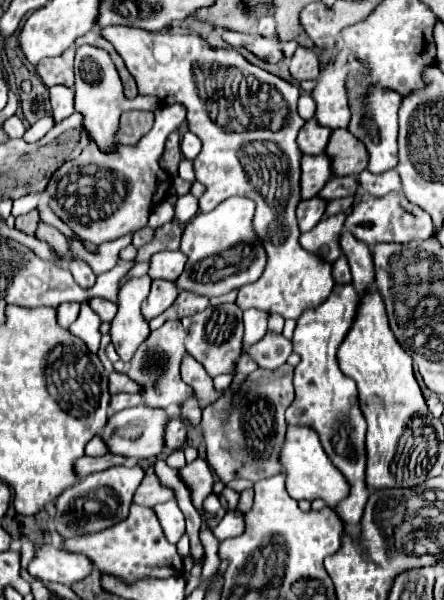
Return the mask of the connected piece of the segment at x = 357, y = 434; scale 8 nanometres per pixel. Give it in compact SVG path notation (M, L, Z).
M352 284L334 286L332 294L316 308L306 308L298 318L298 326L294 330L294 352L302 358L302 362L294 370L294 388L296 398L286 410L286 422L292 426L308 426L318 432L320 442L332 464L336 464L348 482L352 484L352 492L340 508L336 508L338 518L344 522L346 530L352 536L360 532L360 516L364 512L368 500L368 488L364 482L366 476L366 420L362 416L358 404L356 382L344 376L338 368L336 352L346 338L348 330L354 324L356 312L360 306L360 294Z

